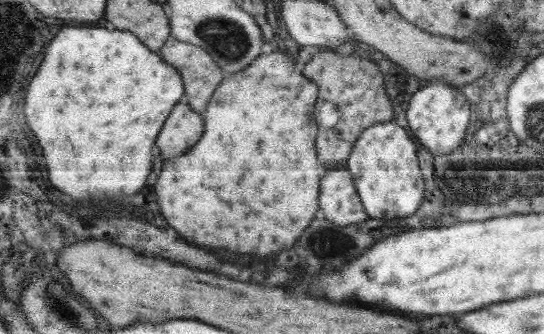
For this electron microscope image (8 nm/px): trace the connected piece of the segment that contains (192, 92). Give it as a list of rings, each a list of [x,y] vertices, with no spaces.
[[[176,38],[168,39],[159,53],[168,64],[179,69],[185,84],[184,101],[203,114],[220,86],[223,69],[200,45]]]

